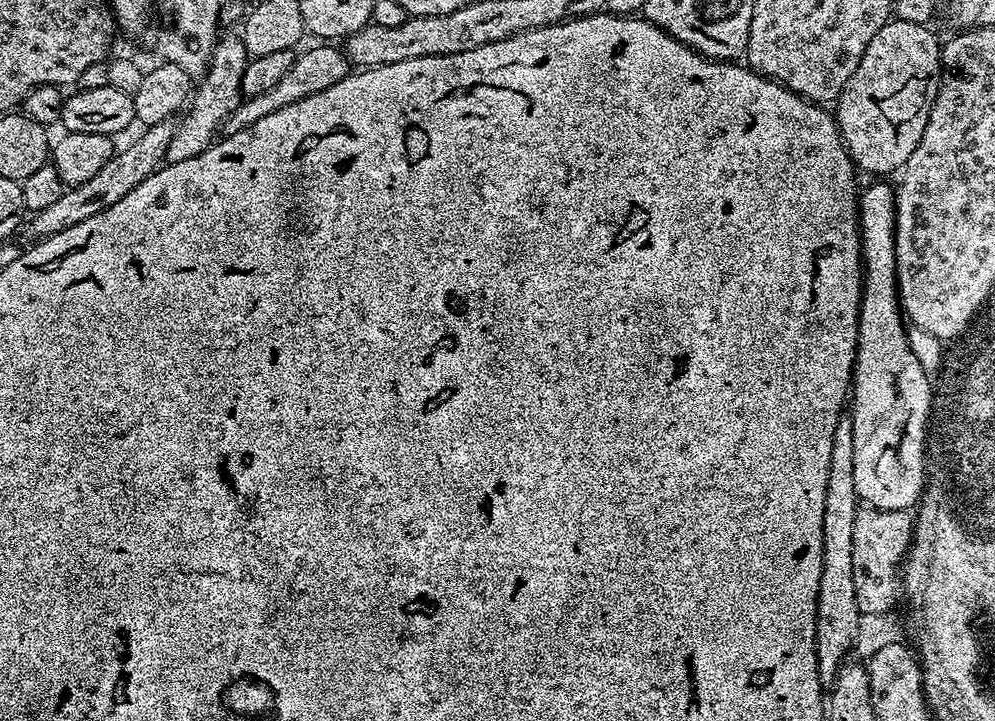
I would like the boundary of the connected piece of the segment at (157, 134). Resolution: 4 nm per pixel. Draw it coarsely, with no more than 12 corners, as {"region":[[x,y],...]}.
{"region":[[172,120],[133,144],[46,210],[26,232],[45,240],[126,198],[168,160]]}

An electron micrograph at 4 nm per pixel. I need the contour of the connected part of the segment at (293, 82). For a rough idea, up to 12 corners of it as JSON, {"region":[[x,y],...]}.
{"region":[[341,47],[297,55],[274,90],[247,97],[223,135],[330,89],[351,73]]}

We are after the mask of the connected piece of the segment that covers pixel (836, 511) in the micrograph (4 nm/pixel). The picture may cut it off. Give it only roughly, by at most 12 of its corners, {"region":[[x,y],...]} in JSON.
{"region":[[841,418],[822,509],[816,603],[821,681],[849,659],[854,598],[854,430]]}

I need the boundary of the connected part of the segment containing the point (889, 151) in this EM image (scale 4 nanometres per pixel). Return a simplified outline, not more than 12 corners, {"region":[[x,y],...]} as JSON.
{"region":[[891,19],[834,107],[861,173],[899,173],[940,89],[941,41]]}

